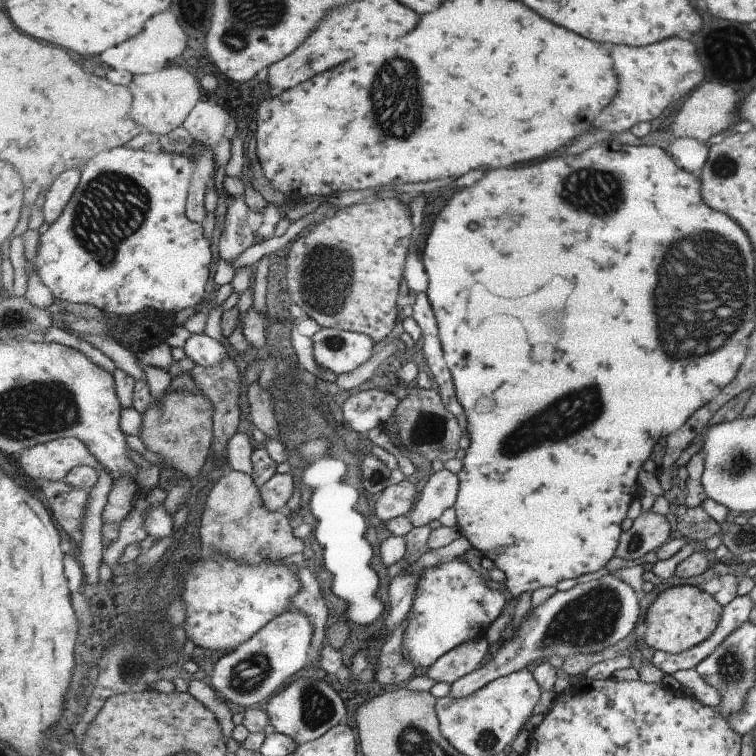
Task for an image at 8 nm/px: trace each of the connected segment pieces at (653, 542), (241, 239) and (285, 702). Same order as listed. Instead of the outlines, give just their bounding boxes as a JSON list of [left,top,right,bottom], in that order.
[[616,511,671,560],[216,195,256,264],[266,677,347,746]]

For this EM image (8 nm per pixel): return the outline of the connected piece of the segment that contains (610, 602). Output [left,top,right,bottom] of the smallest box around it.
[450,572,643,700]

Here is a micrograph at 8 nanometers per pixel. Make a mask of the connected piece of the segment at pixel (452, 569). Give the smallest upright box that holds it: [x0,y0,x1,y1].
[403,557,509,670]

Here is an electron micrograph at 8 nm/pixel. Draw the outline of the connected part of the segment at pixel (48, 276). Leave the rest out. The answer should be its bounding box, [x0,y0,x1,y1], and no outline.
[35,147,213,316]

